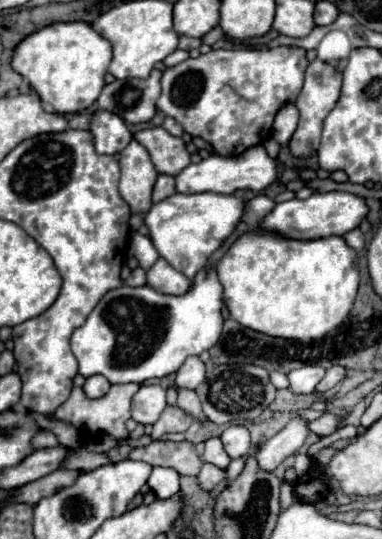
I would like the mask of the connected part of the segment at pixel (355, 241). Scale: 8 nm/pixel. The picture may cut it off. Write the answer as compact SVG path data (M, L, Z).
M358 228L346 232L346 234L344 234L344 240L346 240L346 244L348 244L350 248L354 248L354 250L362 250L362 248L364 248L364 234L362 234Z

